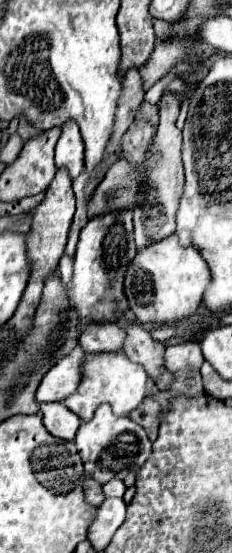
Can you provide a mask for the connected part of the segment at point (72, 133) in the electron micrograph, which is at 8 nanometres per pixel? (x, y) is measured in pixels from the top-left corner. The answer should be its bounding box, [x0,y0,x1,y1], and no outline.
[55,120,85,178]

